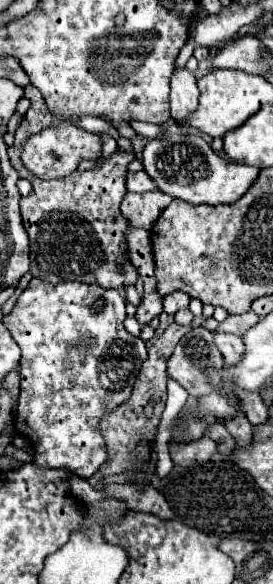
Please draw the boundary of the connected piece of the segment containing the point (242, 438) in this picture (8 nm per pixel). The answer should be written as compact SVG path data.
M240 412L240 416L236 416L236 420L224 422L224 426L228 428L228 432L232 432L232 436L234 436L236 442L240 444L240 448L252 446L252 434L254 434L254 428L252 428L252 424L248 424L244 412Z

